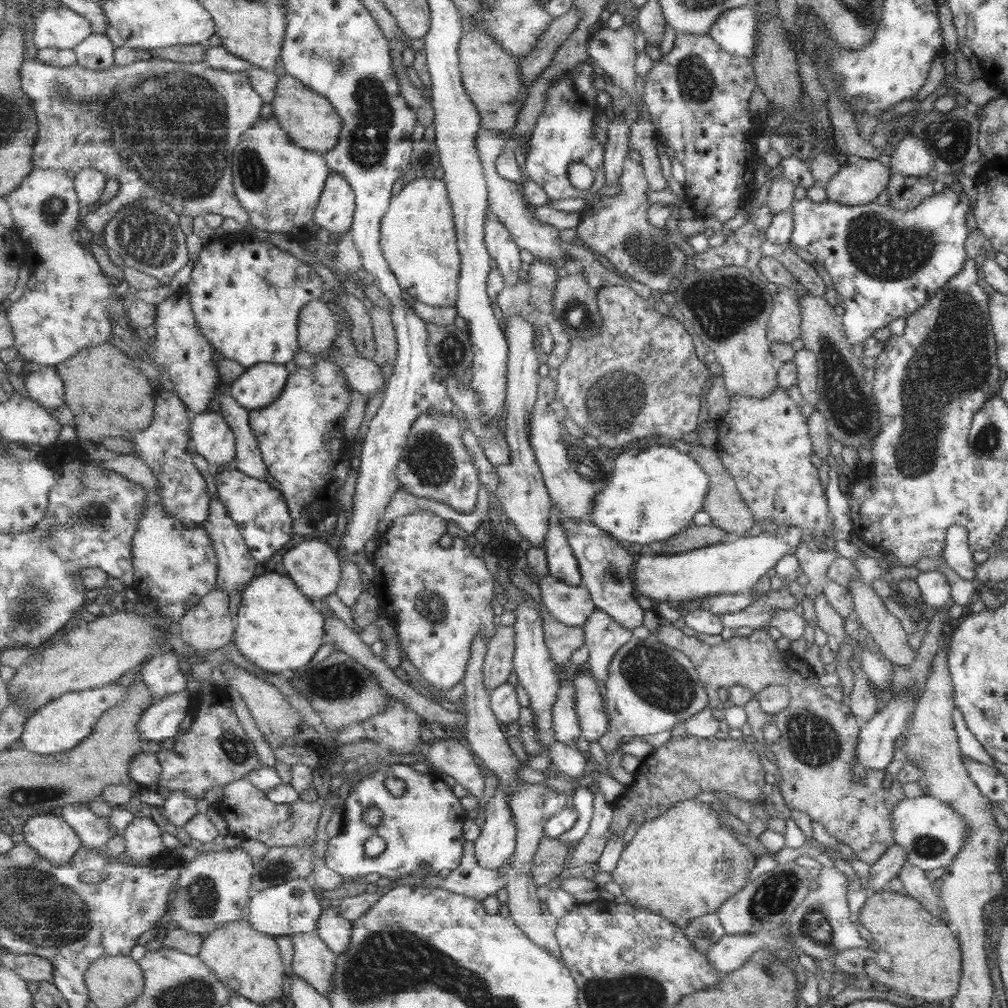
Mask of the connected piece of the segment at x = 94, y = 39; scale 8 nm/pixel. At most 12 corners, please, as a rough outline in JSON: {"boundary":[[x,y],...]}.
{"boundary":[[93,33],[74,50],[78,64],[107,70],[116,46],[106,34]]}

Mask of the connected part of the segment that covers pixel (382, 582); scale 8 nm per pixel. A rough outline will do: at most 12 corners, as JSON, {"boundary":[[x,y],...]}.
{"boundary":[[426,510],[373,546],[381,613],[451,690],[500,589],[483,554]]}

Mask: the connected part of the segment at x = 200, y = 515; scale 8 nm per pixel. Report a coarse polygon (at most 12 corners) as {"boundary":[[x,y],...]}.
{"boundary":[[175,392],[127,438],[160,482],[164,509],[200,525],[212,497],[191,458],[194,414]]}

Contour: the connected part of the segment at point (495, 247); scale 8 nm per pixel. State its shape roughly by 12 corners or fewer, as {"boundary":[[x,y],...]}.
{"boundary":[[492,213],[485,243],[506,286],[522,280],[526,267],[508,226]]}

